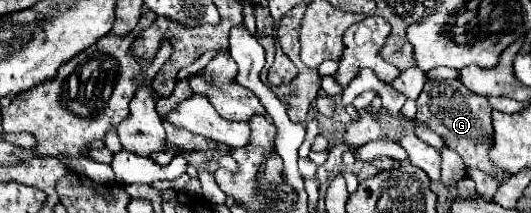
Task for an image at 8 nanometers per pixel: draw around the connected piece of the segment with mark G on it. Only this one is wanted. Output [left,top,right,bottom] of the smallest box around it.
[416,79,506,181]

